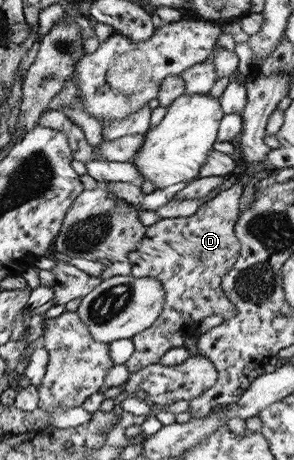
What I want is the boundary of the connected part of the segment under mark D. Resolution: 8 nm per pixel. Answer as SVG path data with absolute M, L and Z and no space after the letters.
M235 184L205 202L193 216L159 219L147 228L135 252L129 252L132 274L155 277L165 291L165 304L159 319L132 338L135 352L125 363L130 374L157 363L169 348L183 347L185 338L195 333L203 318L217 314L227 322L235 316L237 309L224 293L221 281L240 254L234 228L243 210L242 192L241 184Z

